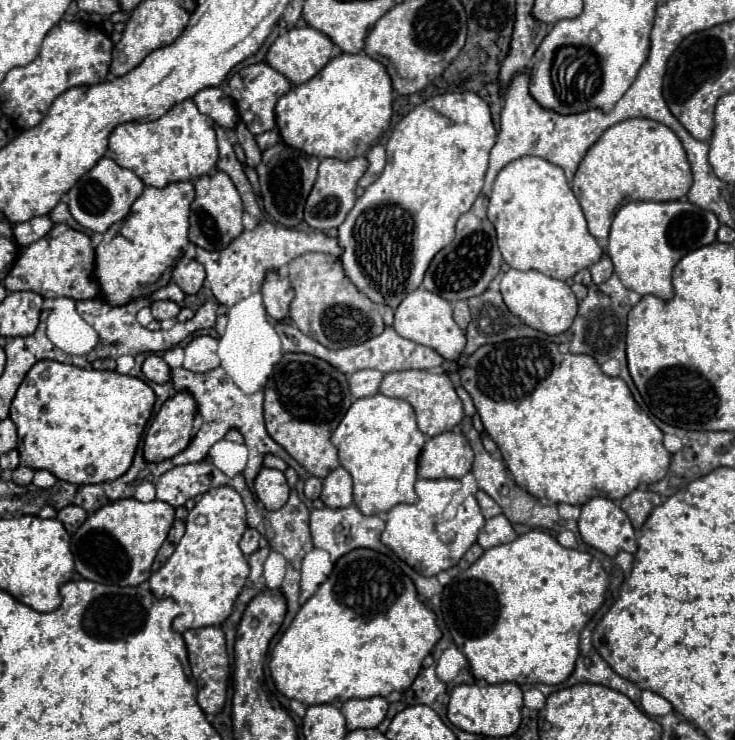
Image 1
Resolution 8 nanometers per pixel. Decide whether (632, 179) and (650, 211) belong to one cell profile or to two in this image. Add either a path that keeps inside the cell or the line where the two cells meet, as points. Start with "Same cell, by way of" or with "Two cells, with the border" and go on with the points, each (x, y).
Two cells, with the border (611, 226), (611, 222), (613, 221), (614, 215), (617, 213), (617, 210), (620, 208), (620, 205), (624, 203), (638, 201), (668, 202), (685, 198)

